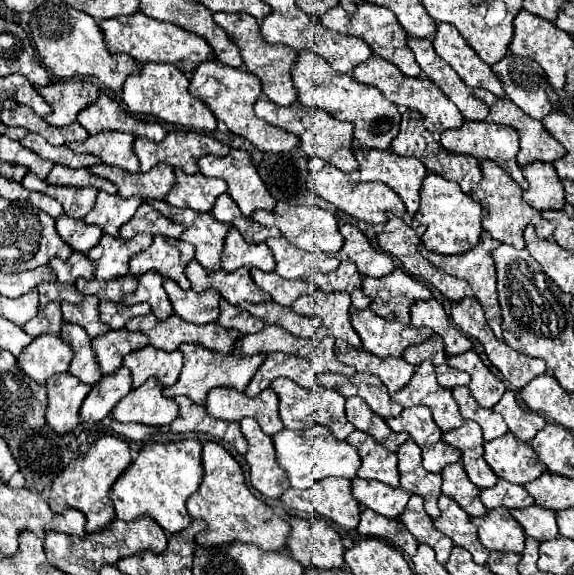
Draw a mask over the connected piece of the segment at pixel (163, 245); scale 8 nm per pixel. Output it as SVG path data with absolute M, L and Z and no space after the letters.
M156 236L148 250L136 254L130 260L130 274L140 276L148 270L156 270L164 278L170 278L178 282L180 288L188 290L190 282L184 274L184 268L192 258L194 258L194 248L188 242Z

